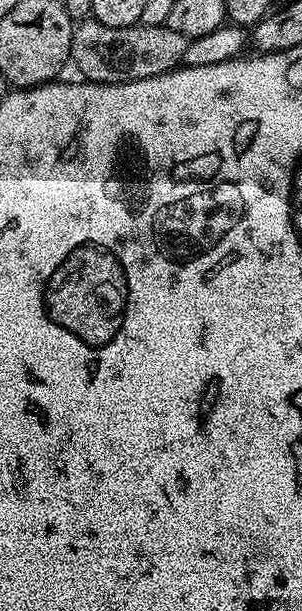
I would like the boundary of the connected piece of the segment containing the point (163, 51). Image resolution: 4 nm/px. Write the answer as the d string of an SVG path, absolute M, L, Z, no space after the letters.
M90 17L74 26L69 58L72 66L77 66L81 74L78 76L90 83L143 81L147 77L159 77L182 66L183 52L187 50L189 41L183 37L183 33L175 33L175 29L164 25L112 27Z

